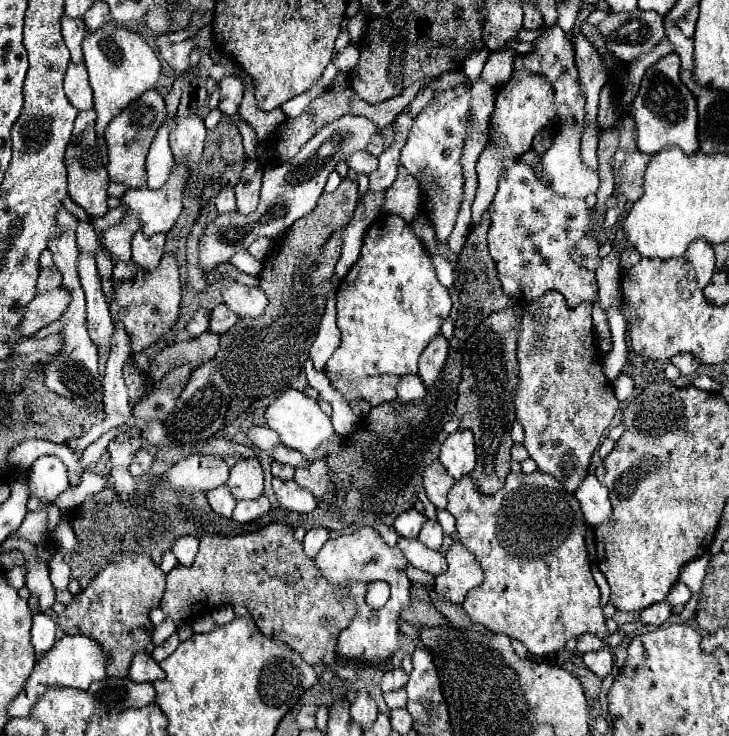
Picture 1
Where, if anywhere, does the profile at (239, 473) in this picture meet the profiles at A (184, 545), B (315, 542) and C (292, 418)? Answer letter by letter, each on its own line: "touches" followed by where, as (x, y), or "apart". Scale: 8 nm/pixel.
A: apart
B: apart
C: apart

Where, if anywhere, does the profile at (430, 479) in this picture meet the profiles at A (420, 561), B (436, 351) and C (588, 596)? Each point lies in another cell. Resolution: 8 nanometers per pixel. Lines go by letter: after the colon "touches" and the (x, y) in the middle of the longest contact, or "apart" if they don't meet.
A: apart
B: apart
C: touches (447, 494)

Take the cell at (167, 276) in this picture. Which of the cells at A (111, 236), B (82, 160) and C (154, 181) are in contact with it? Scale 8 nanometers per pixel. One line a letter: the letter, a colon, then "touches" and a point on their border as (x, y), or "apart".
A: touches (122, 261)
B: apart
C: apart

